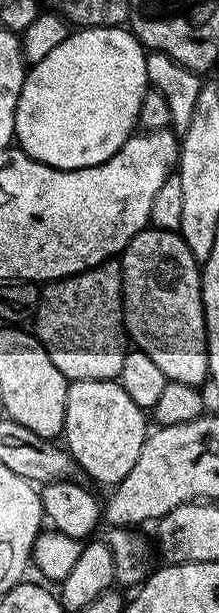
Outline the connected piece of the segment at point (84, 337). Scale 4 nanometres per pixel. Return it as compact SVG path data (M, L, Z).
M120 261L100 262L82 274L48 283L41 290L36 322L37 341L69 382L116 379L127 353Z

